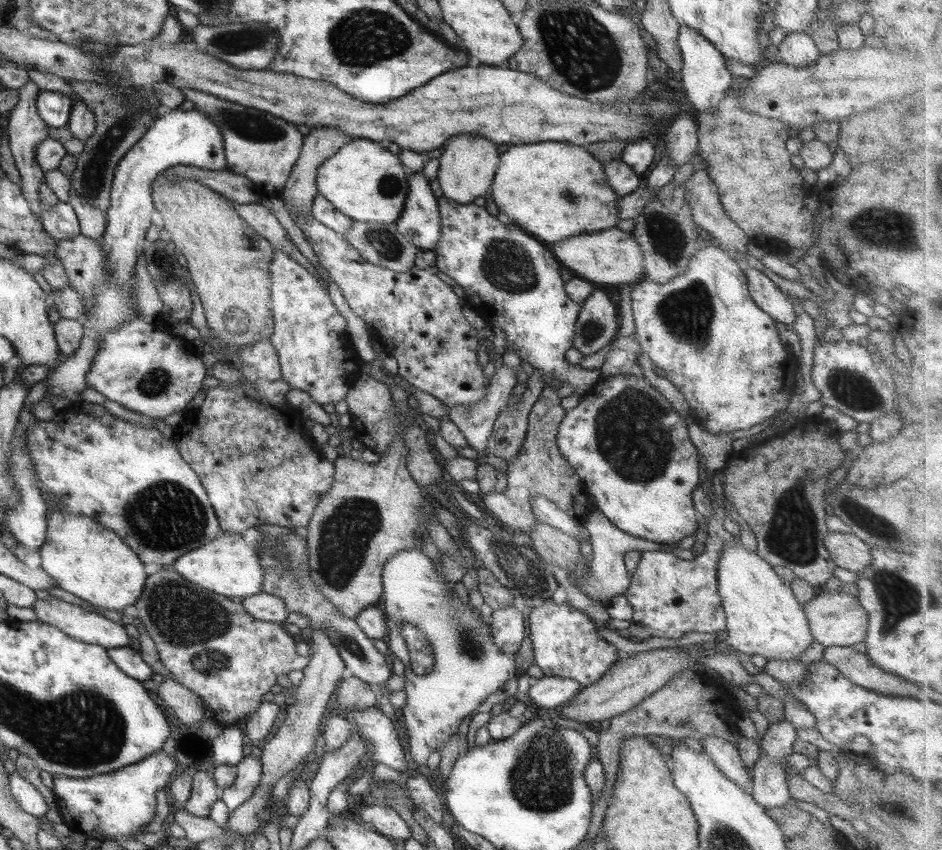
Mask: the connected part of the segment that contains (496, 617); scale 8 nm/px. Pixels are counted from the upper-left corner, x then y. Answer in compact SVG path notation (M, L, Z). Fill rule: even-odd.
M520 605L505 606L490 615L491 637L494 645L506 654L516 654L520 649L527 627L524 626L524 616Z

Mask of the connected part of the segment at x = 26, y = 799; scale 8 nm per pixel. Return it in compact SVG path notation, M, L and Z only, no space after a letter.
M18 771L9 774L9 786L20 808L28 814L40 819L48 812L48 804L44 801L44 796L28 780L24 780Z

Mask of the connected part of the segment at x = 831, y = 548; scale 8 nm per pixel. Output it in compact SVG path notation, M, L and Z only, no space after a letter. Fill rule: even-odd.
M828 531L823 537L824 546L830 553L835 566L856 573L870 566L871 547L853 533Z

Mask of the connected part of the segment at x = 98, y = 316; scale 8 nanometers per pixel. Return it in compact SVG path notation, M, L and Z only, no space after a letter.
M195 109L163 110L148 127L142 138L121 158L113 175L110 192L110 208L106 210L108 227L101 238L110 260L110 275L97 291L96 307L84 320L84 335L81 346L72 355L67 356L46 378L47 393L42 401L53 406L56 397L68 397L70 403L82 400L82 391L88 387L86 378L93 366L93 358L100 350L102 335L114 327L136 318L136 309L132 295L129 294L131 278L136 273L138 256L144 252L146 234L152 222L150 216L155 210L151 196L151 183L168 168L178 165L196 166L205 170L224 171L227 162L223 147L223 138L213 120L206 118Z

